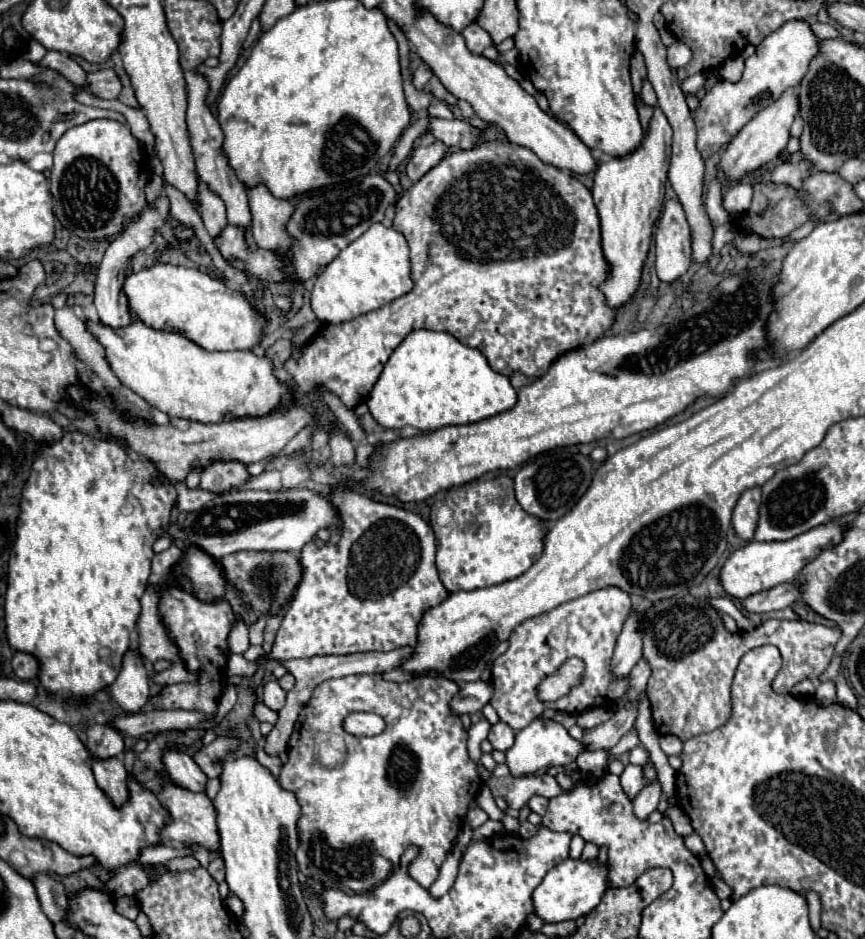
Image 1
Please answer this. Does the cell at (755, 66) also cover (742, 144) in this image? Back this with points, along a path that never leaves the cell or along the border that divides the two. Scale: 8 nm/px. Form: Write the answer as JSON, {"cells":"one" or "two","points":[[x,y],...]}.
{"cells":"two","points":[[727,145],[760,110],[766,109],[766,106],[773,105],[787,89],[797,87]]}

